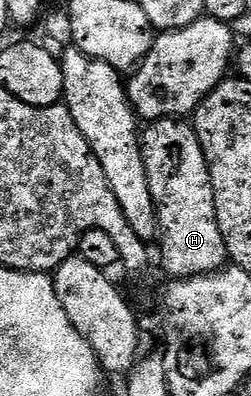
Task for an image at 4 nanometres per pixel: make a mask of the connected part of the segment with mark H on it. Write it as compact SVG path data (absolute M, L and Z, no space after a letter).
M172 118L169 120L152 120L142 129L139 137L141 145L141 154L145 162L145 174L149 178L149 194L153 194L153 202L155 203L155 213L157 214L157 222L159 223L159 234L157 237L157 245L159 244L159 256L157 252L157 264L168 272L168 277L176 280L188 280L190 276L206 274L208 272L218 272L228 263L227 255L227 238L221 230L221 226L217 222L217 206L215 205L215 195L213 194L213 182L211 181L211 165L208 164L205 154L201 150L201 142L197 138L194 127L186 119Z

